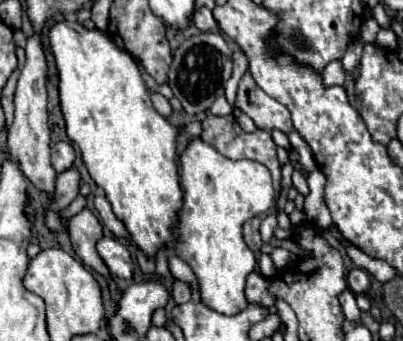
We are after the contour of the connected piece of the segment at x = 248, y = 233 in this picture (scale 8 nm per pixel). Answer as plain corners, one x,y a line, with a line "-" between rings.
274,206
270,211
268,211
268,213
253,217
250,221
246,222
246,225
244,225
244,241
246,241
246,245
248,245
254,253
260,253
260,247
262,247
262,239
260,239
260,231
258,231
260,221
262,221
266,215
275,210
276,207

